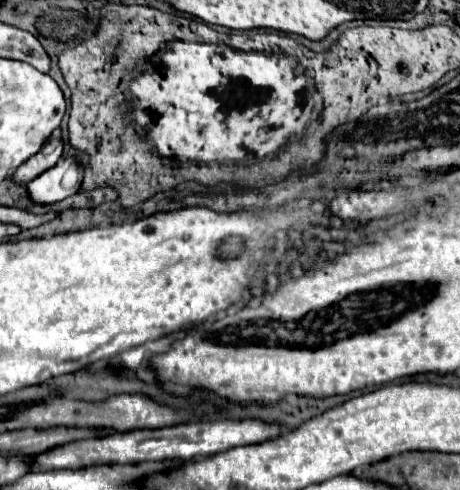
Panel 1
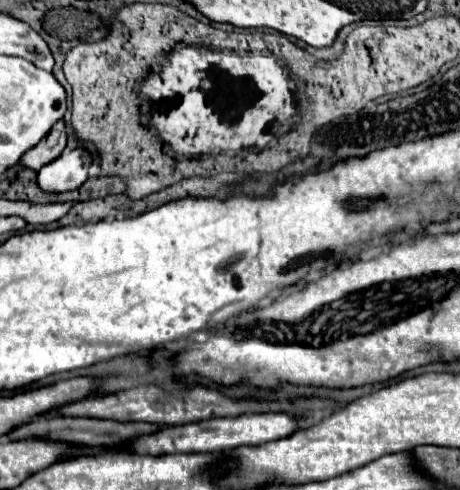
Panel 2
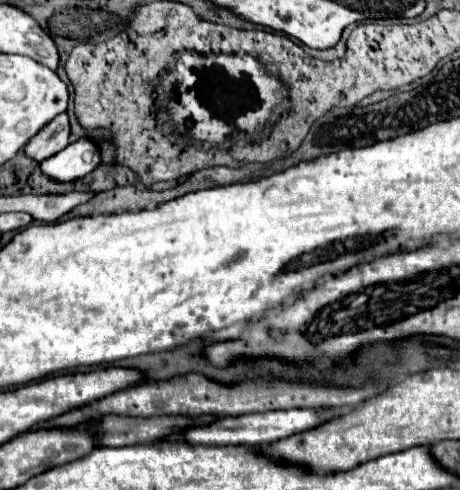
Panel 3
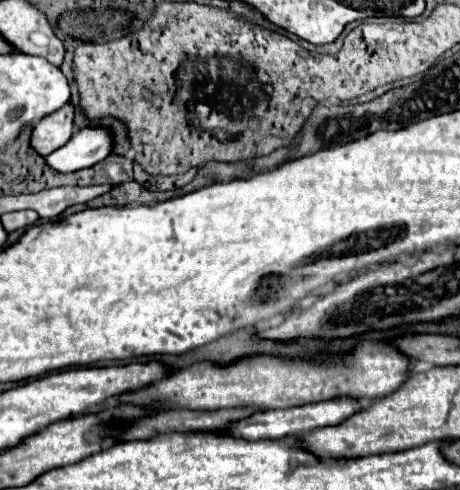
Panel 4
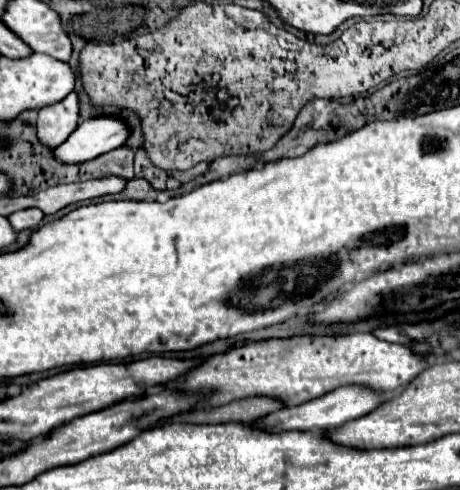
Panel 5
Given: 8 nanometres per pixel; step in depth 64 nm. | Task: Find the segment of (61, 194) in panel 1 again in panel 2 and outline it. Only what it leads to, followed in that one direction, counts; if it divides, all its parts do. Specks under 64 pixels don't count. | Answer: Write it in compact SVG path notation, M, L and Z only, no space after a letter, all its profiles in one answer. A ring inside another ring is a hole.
M84 148L64 150L56 160L38 170L38 184L48 192L64 192L78 188L88 178L90 154Z

